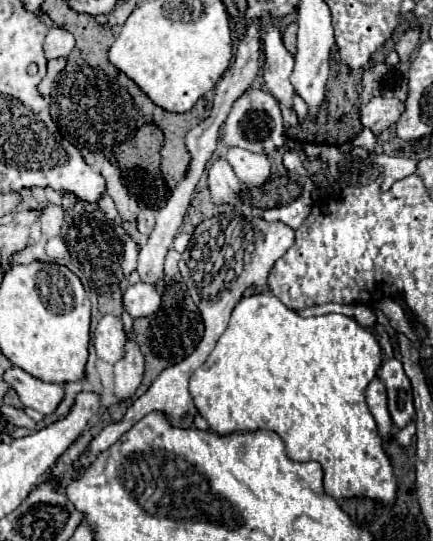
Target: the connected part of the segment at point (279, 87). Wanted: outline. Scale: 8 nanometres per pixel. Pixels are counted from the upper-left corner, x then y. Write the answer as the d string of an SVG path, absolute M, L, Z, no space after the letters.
M267 25L263 33L263 53L265 53L265 65L263 65L263 79L271 95L291 107L293 105L293 85L289 81L289 75L293 73L295 59L285 49L281 41L281 31L277 25Z

